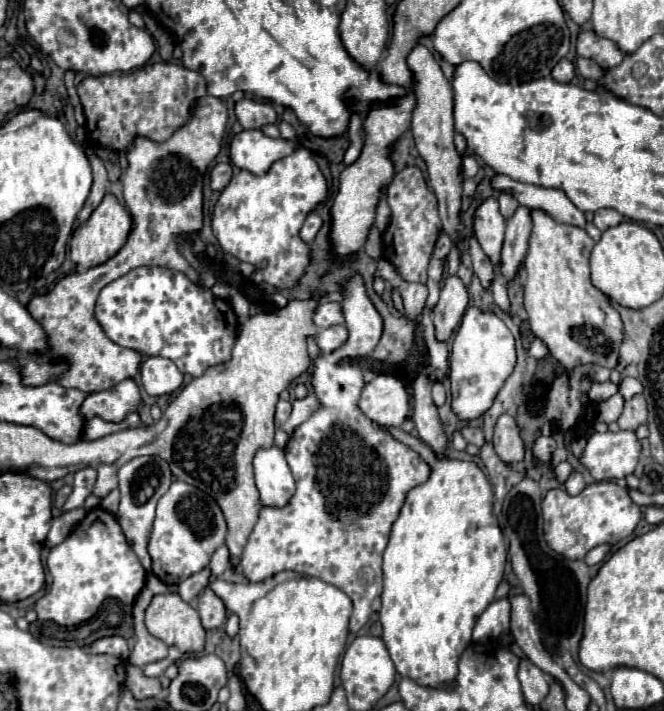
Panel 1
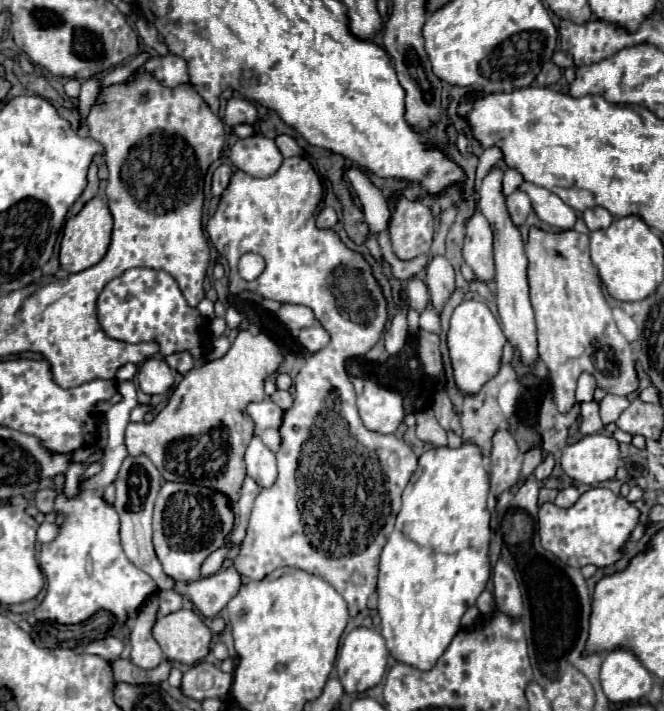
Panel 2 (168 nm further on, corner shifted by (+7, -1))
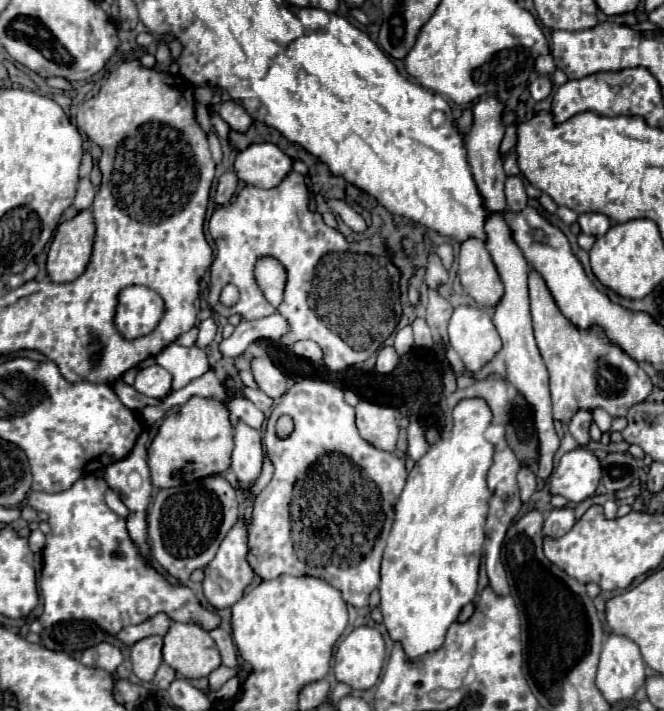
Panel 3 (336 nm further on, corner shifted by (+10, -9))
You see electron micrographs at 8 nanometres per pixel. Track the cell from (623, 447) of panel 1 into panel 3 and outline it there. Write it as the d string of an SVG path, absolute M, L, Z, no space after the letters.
M579 446L579 448L561 456L559 466L555 468L555 472L551 474L549 480L551 480L551 494L561 494L569 502L581 502L581 500L595 494L599 480L601 480L601 462L591 450Z

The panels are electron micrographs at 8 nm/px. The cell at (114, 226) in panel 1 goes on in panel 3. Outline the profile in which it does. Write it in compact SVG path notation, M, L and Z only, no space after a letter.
M81 210L73 220L59 224L47 256L47 272L53 282L71 282L85 272L93 252L93 234L91 210Z

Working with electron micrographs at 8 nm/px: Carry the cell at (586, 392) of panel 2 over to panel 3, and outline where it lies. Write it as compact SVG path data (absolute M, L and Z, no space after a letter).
M579 410L569 422L569 432L579 442L579 446L585 446L589 442L589 424L591 424L591 412L589 410Z

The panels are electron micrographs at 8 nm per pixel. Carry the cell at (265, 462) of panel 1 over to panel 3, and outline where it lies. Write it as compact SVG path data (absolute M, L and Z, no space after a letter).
M235 424L235 450L231 456L231 470L239 482L255 482L263 466L263 448L261 434L247 424Z

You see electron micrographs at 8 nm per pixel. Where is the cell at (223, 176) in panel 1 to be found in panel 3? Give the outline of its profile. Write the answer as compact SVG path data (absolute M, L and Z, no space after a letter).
M225 172L223 176L219 176L217 192L215 192L215 202L217 204L227 204L233 198L233 194L235 194L237 184L239 184L239 180L237 180L235 172Z

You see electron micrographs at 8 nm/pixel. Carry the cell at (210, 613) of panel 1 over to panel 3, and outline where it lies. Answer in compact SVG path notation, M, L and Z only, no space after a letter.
M239 520L223 538L217 556L205 566L205 580L203 580L203 594L207 598L207 602L211 604L211 608L215 610L223 610L233 606L245 592L247 584L253 580L253 570L247 564L247 528L245 522Z

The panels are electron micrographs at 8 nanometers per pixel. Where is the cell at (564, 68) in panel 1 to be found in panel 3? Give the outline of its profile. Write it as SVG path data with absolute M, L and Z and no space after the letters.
M537 76L537 78L531 80L531 84L529 84L529 92L531 92L531 96L533 96L535 100L547 98L547 96L551 94L551 90L553 90L553 82L551 82L549 76Z

